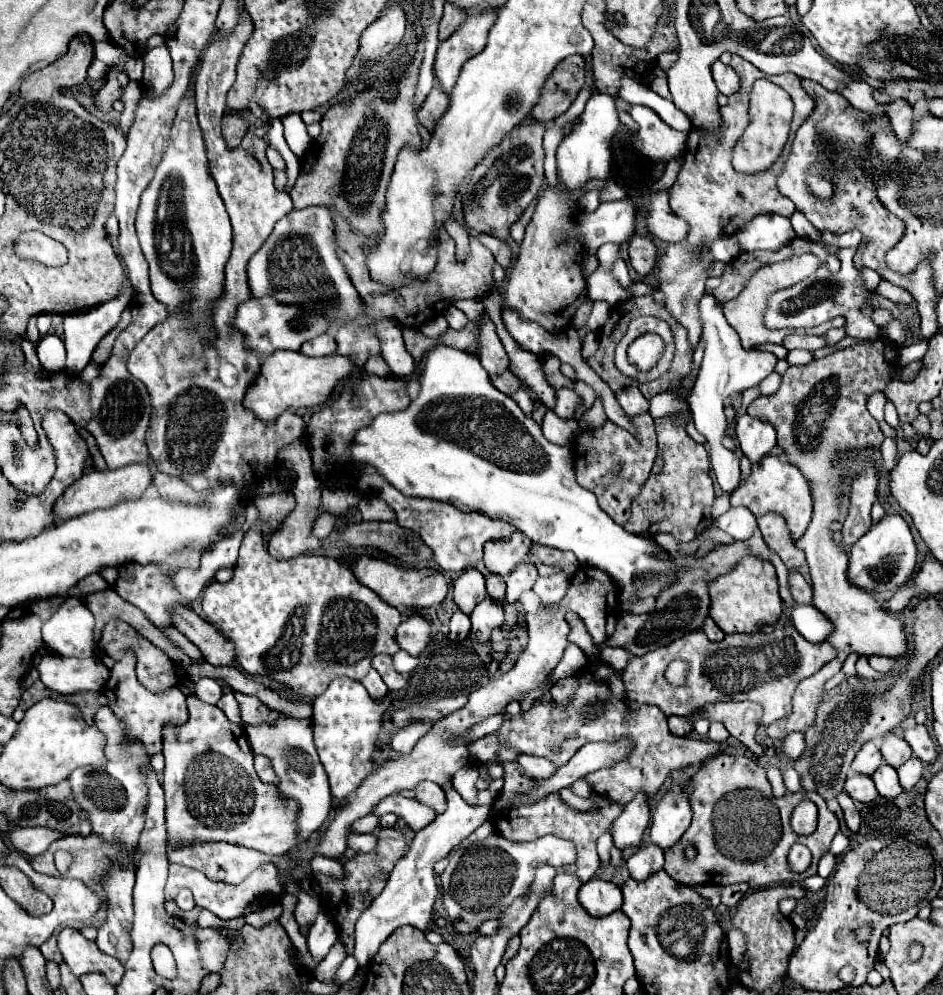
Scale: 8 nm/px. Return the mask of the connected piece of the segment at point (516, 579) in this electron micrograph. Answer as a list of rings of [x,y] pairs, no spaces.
[[[521,563],[521,565],[517,565],[517,569],[513,569],[513,573],[509,573],[509,577],[505,577],[505,583],[507,583],[507,601],[509,603],[517,601],[523,591],[533,587],[535,579],[537,579],[537,567],[533,563]]]

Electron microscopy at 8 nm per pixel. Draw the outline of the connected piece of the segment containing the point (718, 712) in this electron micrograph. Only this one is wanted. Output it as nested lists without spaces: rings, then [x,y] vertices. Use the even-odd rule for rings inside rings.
[[[715,703],[707,705],[701,713],[693,715],[693,721],[699,717],[707,717],[709,721],[721,721],[735,739],[747,745],[755,755],[761,753],[761,747],[755,743],[755,733],[761,719],[761,707],[757,703]]]

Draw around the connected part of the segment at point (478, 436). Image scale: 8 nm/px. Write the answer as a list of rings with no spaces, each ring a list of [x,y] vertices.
[[[437,343],[433,345],[427,355],[425,355],[425,363],[423,363],[423,369],[421,371],[421,391],[419,391],[419,397],[413,399],[409,403],[407,409],[403,411],[397,411],[397,413],[383,413],[383,415],[377,415],[373,419],[371,425],[367,427],[361,427],[357,433],[355,433],[355,439],[353,443],[349,445],[349,457],[351,457],[351,463],[353,465],[371,465],[373,469],[377,469],[377,473],[381,477],[387,479],[387,483],[391,483],[395,489],[399,489],[403,495],[407,497],[421,497],[421,499],[437,499],[437,501],[445,501],[445,503],[451,503],[455,505],[457,509],[465,511],[465,513],[483,513],[487,517],[493,517],[493,519],[501,519],[501,521],[509,521],[509,525],[517,527],[519,531],[523,531],[533,543],[539,543],[539,545],[547,545],[547,547],[555,547],[555,549],[563,549],[563,551],[573,551],[575,557],[579,559],[581,565],[595,565],[595,567],[601,567],[605,569],[619,585],[621,589],[621,603],[625,605],[627,609],[627,603],[629,603],[629,597],[635,593],[639,597],[659,597],[661,589],[669,583],[669,577],[675,573],[675,563],[669,563],[669,559],[661,559],[657,557],[657,547],[653,547],[647,539],[639,537],[639,535],[633,535],[633,533],[627,533],[621,525],[617,525],[599,505],[597,505],[597,497],[583,489],[577,481],[575,481],[575,471],[573,471],[573,455],[571,455],[571,449],[569,447],[561,447],[561,445],[553,445],[549,443],[539,425],[529,417],[525,415],[519,405],[507,397],[505,393],[501,393],[499,389],[493,387],[491,379],[489,379],[489,373],[485,371],[485,367],[481,365],[479,357],[467,353],[467,351],[461,351],[461,349],[455,349],[455,347],[449,347],[449,345],[443,345],[443,343]]]

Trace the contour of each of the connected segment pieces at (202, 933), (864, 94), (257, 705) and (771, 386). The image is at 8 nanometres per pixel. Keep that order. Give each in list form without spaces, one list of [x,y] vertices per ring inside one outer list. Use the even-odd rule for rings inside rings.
[[[195,929],[195,941],[201,949],[201,965],[209,973],[217,973],[223,967],[223,961],[231,949],[237,945],[229,945],[217,929]]]
[[[851,81],[839,93],[845,99],[849,99],[849,103],[857,107],[859,111],[869,111],[869,113],[879,111],[881,113],[881,105],[871,97],[871,87],[865,81]]]
[[[235,693],[235,699],[239,703],[241,709],[241,721],[249,723],[249,725],[257,725],[257,723],[273,723],[277,719],[277,711],[269,709],[267,705],[263,705],[257,697],[251,695],[243,695],[243,693]]]
[[[776,372],[767,376],[759,385],[761,395],[770,395],[775,393],[781,384],[782,376]]]

